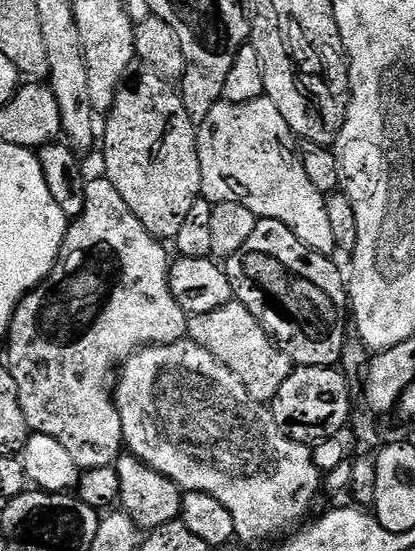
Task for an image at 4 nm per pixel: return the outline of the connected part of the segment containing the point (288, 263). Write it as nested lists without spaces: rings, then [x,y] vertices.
[[[257,219],[256,225],[254,226],[254,234],[250,234],[250,238],[244,243],[242,250],[238,250],[238,254],[229,256],[226,261],[226,271],[230,278],[233,297],[235,297],[242,306],[246,306],[246,310],[250,310],[250,314],[254,314],[254,318],[257,322],[259,322],[260,325],[268,331],[268,335],[280,345],[280,349],[292,359],[293,365],[301,368],[305,368],[306,366],[331,368],[339,365],[340,355],[344,349],[344,341],[350,332],[350,301],[346,287],[346,276],[345,273],[340,273],[340,268],[334,261],[335,259],[310,250],[298,238],[294,238],[294,234],[290,230],[286,230],[286,226],[282,226],[282,222],[262,219]]]

